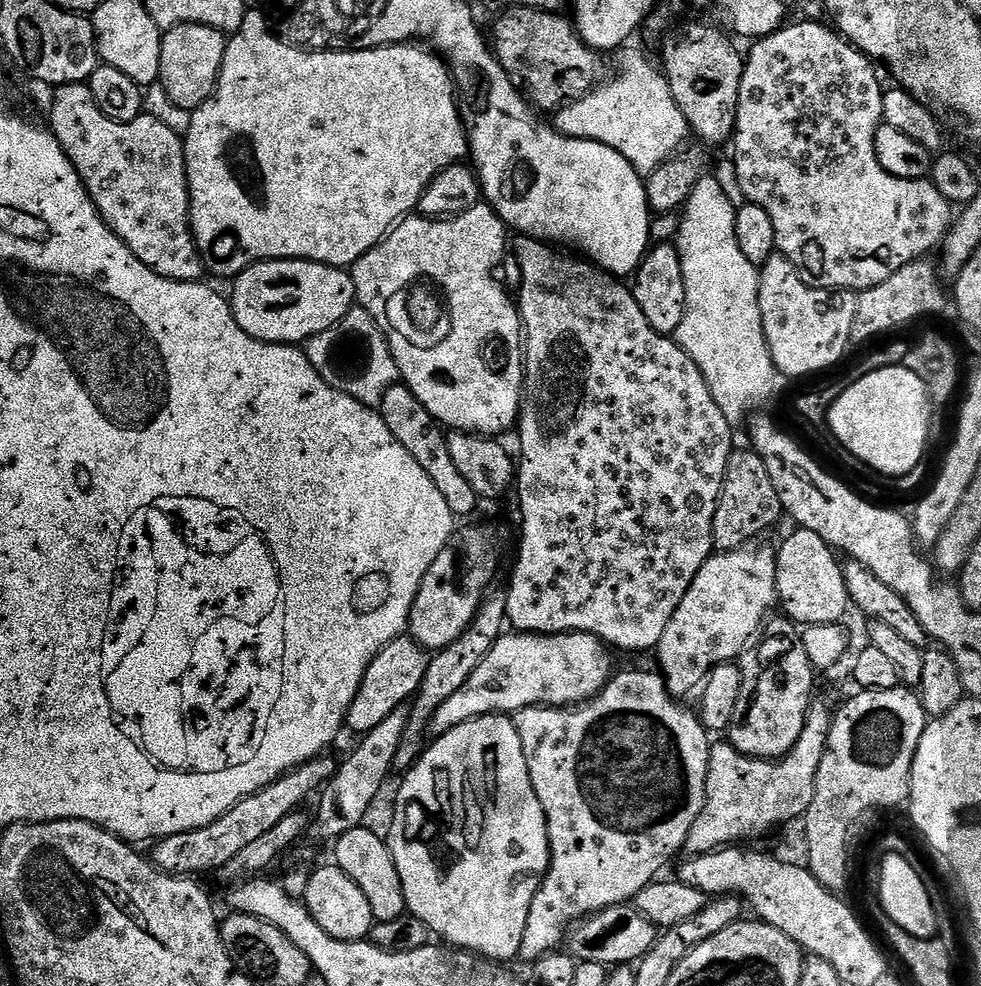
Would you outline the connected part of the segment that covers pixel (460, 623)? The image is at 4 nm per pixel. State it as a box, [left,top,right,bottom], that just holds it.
[406,524,510,654]

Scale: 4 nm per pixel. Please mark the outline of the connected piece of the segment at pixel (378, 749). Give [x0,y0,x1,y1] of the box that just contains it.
[306,706,409,842]

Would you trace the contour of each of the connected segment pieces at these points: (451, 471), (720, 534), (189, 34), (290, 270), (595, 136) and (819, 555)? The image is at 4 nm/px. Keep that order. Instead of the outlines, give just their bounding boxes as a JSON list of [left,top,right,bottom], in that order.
[[378,382,478,518],[712,447,782,552],[159,24,225,110],[230,260,356,345],[554,46,690,174],[776,527,850,626]]

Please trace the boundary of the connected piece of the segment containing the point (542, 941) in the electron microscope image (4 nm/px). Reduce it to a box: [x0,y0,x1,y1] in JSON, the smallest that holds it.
[511,671,710,966]

